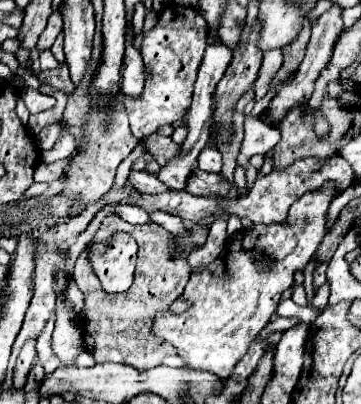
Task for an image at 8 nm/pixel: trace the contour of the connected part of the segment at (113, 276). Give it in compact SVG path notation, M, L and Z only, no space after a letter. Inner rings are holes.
M119 232L103 242L91 242L87 258L105 292L125 292L133 282L137 242Z

